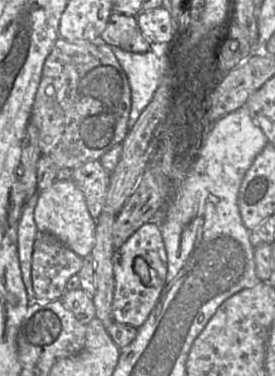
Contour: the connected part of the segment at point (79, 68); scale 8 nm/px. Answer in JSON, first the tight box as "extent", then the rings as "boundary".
{"extent":[29,37,131,170],"boundary":[[[59,37],[44,62],[29,118],[38,129],[42,155],[50,157],[59,168],[72,170],[89,161],[99,160],[127,136],[130,110],[131,89],[128,78],[112,48],[102,39],[67,41]]]}

